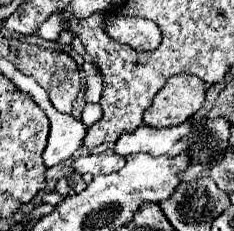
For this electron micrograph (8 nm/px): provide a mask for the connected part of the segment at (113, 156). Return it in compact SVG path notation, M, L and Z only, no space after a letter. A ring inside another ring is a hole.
M106 150L102 154L86 154L74 160L74 170L78 174L110 174L124 166L124 156L118 156L114 150Z

